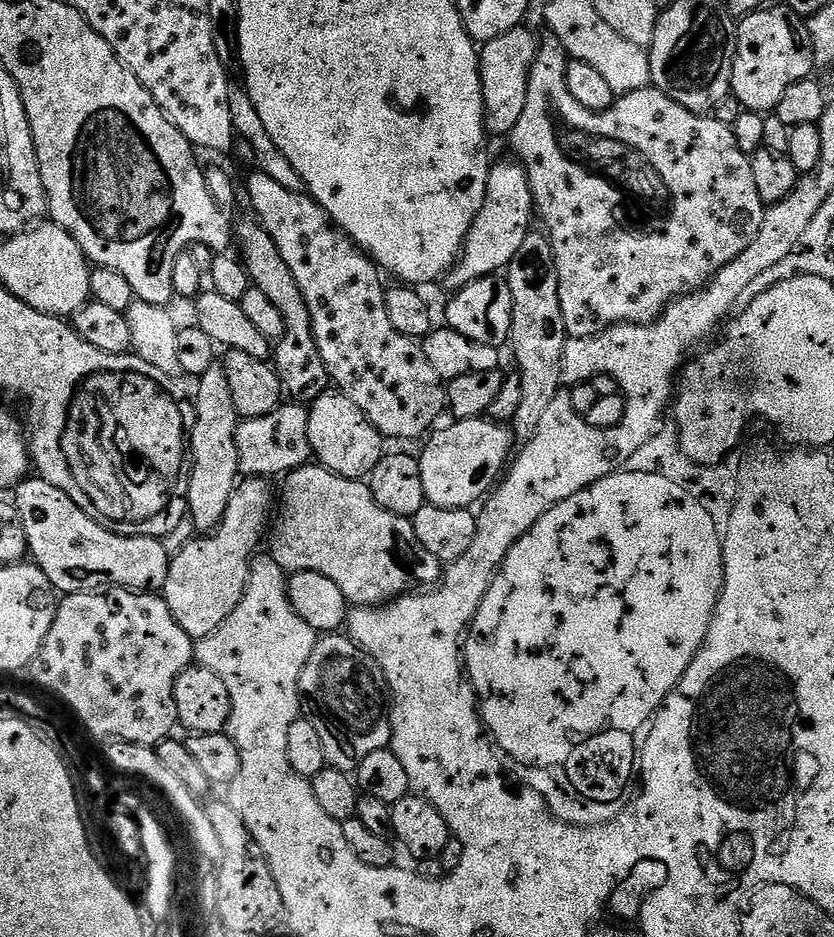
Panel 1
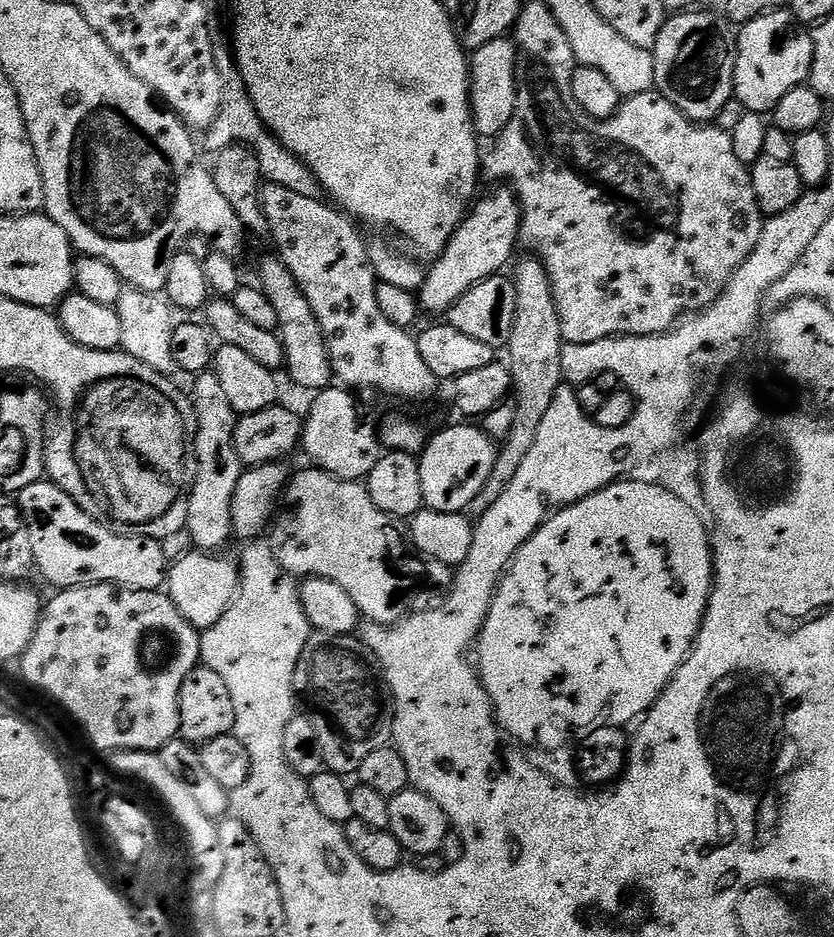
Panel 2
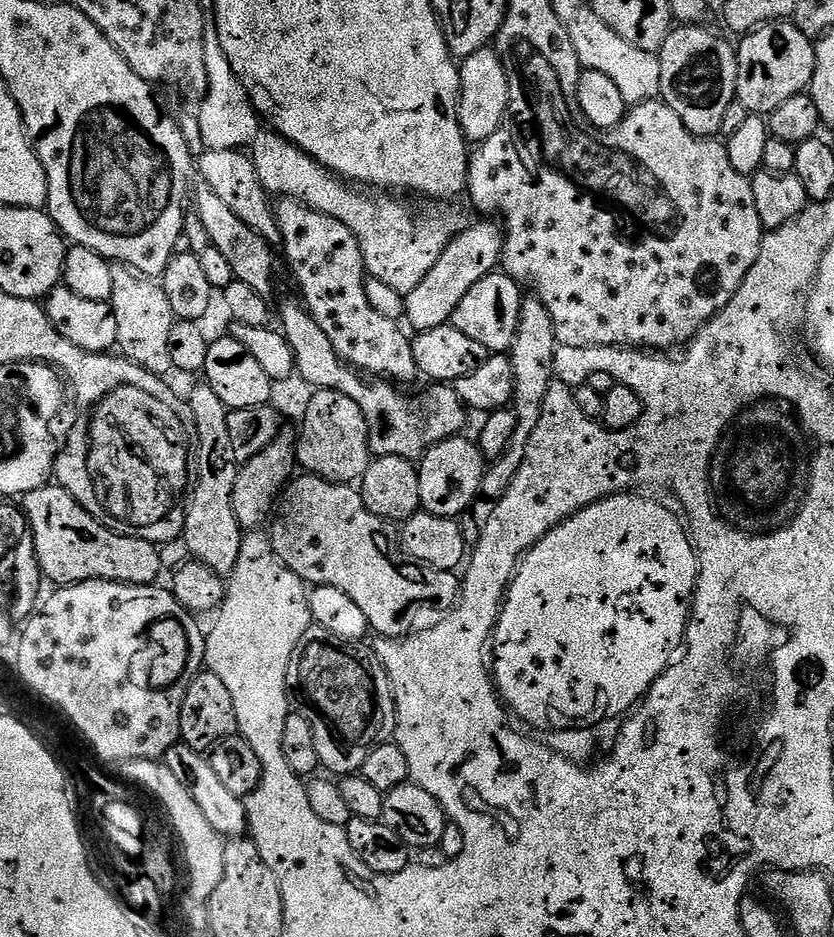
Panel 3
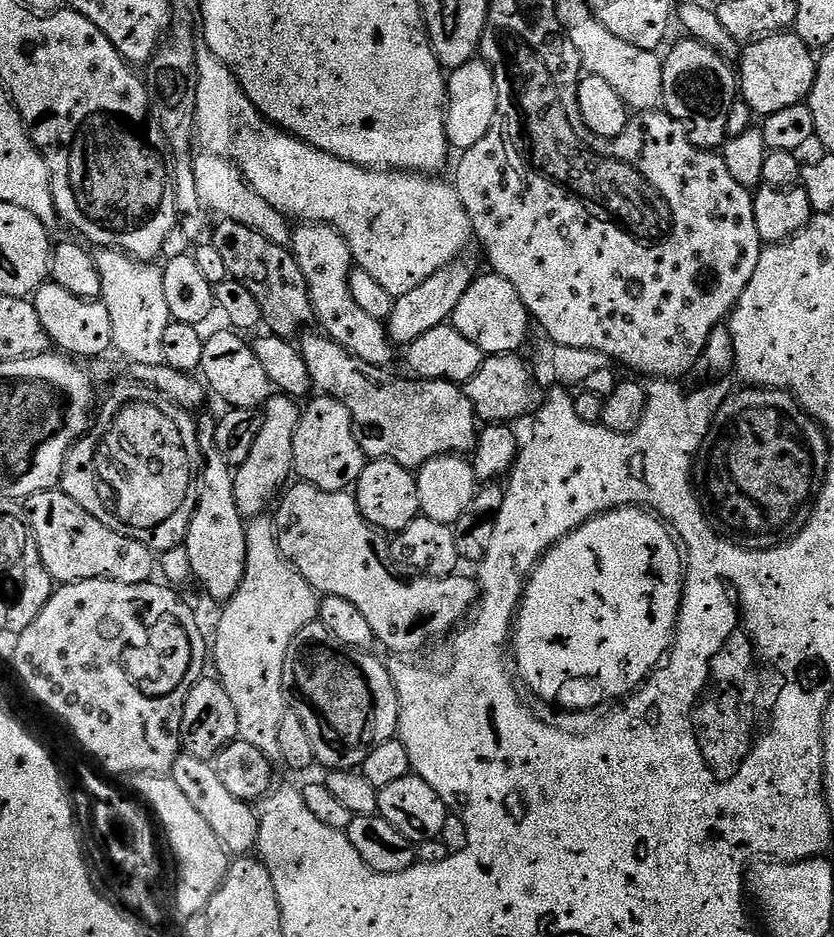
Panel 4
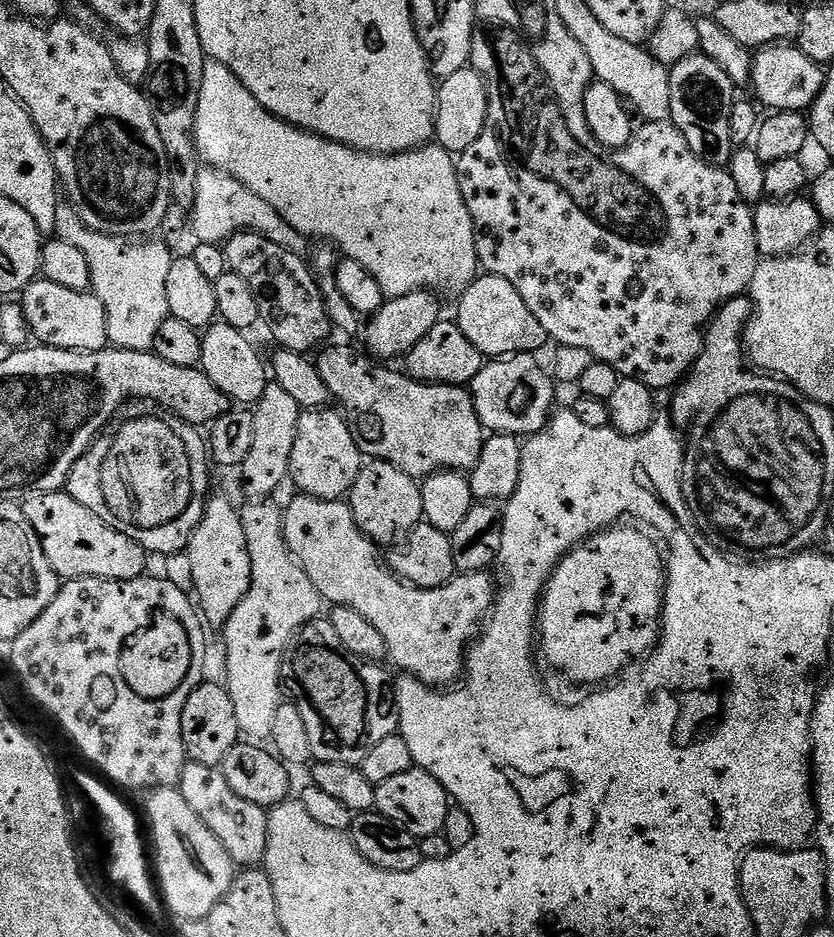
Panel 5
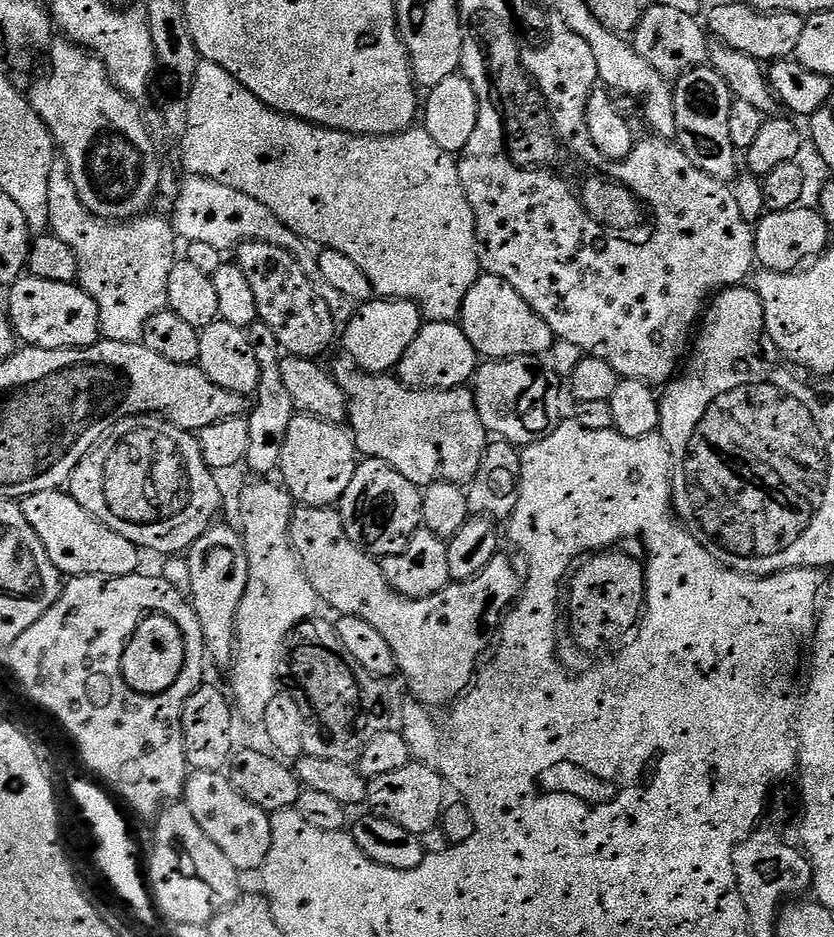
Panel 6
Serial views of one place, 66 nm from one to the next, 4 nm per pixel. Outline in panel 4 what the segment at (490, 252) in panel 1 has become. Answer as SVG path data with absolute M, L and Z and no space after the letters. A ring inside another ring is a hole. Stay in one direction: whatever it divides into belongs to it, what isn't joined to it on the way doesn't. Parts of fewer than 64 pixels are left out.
M457 258L442 270L438 270L438 274L422 282L422 286L410 290L410 294L396 297L396 305L386 322L388 335L392 337L393 345L407 346L414 342L414 338L422 338L426 330L434 330L440 324L449 323L458 302L462 302L462 294L470 290L472 281L477 275L477 269L472 269L464 258Z

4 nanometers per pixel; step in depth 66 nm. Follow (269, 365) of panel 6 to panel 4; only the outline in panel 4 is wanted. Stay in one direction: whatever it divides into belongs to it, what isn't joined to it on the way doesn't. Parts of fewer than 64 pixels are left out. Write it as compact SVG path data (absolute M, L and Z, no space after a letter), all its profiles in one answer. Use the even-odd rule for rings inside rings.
M273 394L264 403L262 430L246 457L246 462L242 462L234 472L234 498L238 502L241 516L255 518L265 515L269 511L267 508L273 507L274 501L293 479L294 430L298 430L301 411L301 405L293 397L283 394Z

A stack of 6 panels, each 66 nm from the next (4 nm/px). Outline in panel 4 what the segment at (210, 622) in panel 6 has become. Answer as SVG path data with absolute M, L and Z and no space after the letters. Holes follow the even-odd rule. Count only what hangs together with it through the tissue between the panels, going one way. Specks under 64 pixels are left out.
M204 416L196 420L196 433L200 443L200 497L190 518L188 533L182 547L190 554L193 577L204 583L212 600L227 602L242 586L246 574L246 520L238 510L234 498L234 468L222 458L216 441L217 417Z

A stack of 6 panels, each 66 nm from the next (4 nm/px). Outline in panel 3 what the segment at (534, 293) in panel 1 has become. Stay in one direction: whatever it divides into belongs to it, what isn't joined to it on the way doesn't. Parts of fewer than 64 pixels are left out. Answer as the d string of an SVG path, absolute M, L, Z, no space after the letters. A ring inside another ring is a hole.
M530 296L521 303L519 328L516 331L515 342L510 349L512 369L515 374L515 394L513 396L512 409L516 414L514 437L511 438L511 446L503 455L497 457L486 469L480 487L480 499L477 499L472 509L464 512L460 521L465 545L474 546L481 538L484 524L492 513L492 504L504 496L509 489L510 482L521 468L525 460L525 452L528 449L529 436L534 432L534 427L541 417L541 406L545 400L549 382L552 375L553 356L556 349L556 335L550 319L549 311L543 303ZM493 464L493 465L492 465ZM484 499L488 500L487 502Z

